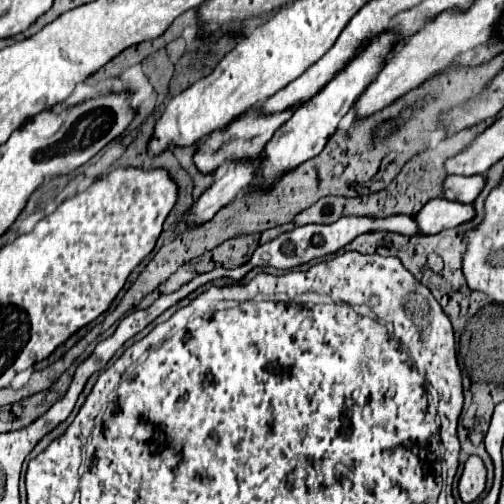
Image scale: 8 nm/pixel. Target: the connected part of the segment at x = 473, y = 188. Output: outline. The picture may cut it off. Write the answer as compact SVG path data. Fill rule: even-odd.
M448 175L444 181L444 197L450 201L474 203L476 197L482 193L484 185L486 185L486 175L470 175L470 177Z

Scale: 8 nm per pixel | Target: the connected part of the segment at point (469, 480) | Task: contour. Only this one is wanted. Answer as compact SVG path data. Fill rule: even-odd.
M472 455L466 461L464 473L462 473L460 483L458 483L460 499L464 503L476 501L480 497L480 493L484 491L484 485L486 485L486 467L484 467L484 463L482 463L480 457Z

